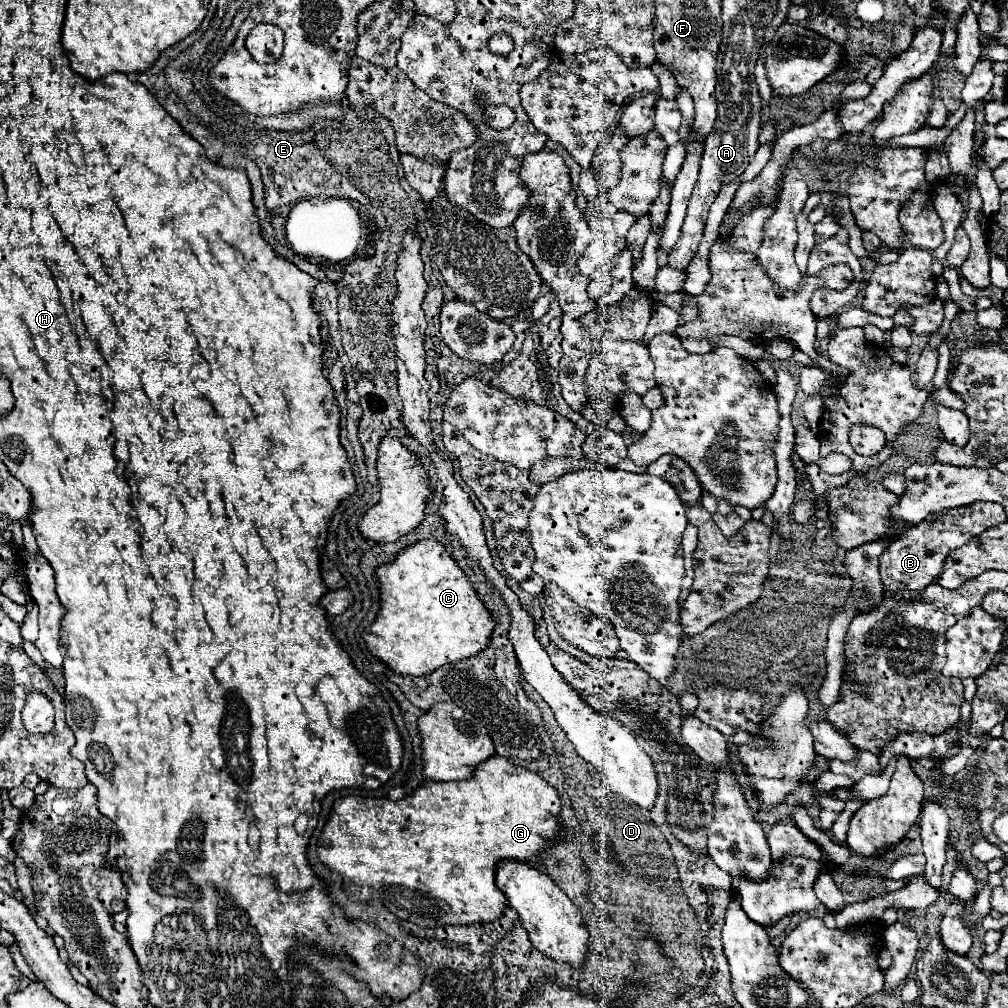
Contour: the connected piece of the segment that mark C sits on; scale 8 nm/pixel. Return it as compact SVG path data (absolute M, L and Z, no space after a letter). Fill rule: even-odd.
M418 540L406 546L404 550L400 550L400 554L396 554L394 560L378 566L376 576L380 590L380 612L362 638L368 650L384 664L388 664L388 668L392 668L394 672L404 676L422 676L448 662L470 658L488 646L496 622L482 606L466 574L458 568L458 564L440 542Z

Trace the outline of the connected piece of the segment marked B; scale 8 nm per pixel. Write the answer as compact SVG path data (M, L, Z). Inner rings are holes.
M974 502L968 506L958 506L950 510L942 510L932 514L930 518L918 522L914 528L906 530L906 534L898 536L880 558L880 576L886 590L922 590L924 586L932 584L934 578L940 576L942 564L946 556L966 544L972 536L1000 524L1006 520L1004 508L995 502Z

